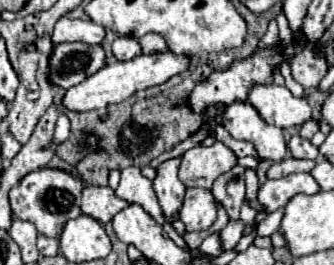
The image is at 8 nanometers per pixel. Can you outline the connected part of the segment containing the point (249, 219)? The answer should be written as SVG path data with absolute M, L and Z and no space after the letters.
M244 201L244 205L242 205L242 213L240 213L240 219L242 219L242 221L244 221L244 225L246 225L244 235L252 231L252 225L254 225L254 215L256 215L256 209L254 209L254 207L250 207L250 203L248 203L248 201Z

